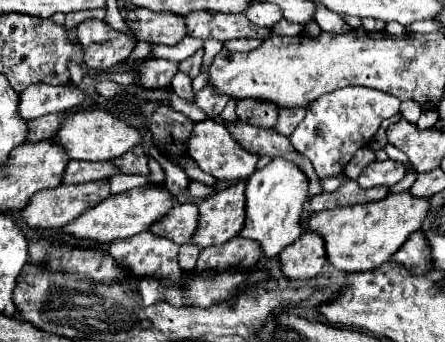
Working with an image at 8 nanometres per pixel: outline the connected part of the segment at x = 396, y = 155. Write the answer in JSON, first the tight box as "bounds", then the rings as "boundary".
{"bounds":[385,145,413,173],"boundary":[[[385,145],[385,153],[387,153],[391,159],[395,159],[395,161],[403,163],[403,165],[405,165],[405,169],[407,169],[407,173],[413,173],[413,167],[411,167],[409,159],[405,157],[405,153],[401,153],[399,149],[395,149],[395,147],[389,147],[389,145]]]}

